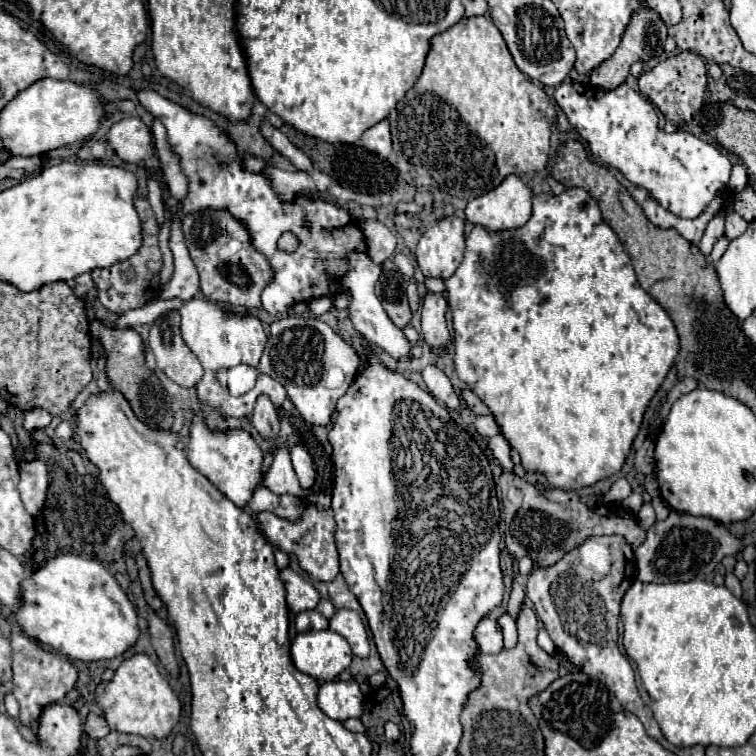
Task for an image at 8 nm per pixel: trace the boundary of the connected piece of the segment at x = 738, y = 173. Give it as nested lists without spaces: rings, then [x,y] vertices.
[[[733,166],[733,174],[731,174],[731,186],[735,192],[741,192],[747,184],[747,170],[745,166]]]

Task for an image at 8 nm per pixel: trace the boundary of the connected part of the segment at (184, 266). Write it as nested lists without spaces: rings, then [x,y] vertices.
[[[177,216],[173,218],[169,246],[175,256],[175,272],[173,272],[173,278],[169,280],[169,284],[163,286],[161,298],[167,298],[167,300],[179,298],[179,300],[187,302],[199,292],[199,274],[197,274],[197,268],[193,266],[193,260],[189,258]]]

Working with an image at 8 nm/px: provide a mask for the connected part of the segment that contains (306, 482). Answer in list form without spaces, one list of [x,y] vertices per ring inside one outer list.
[[[295,444],[291,448],[291,462],[293,462],[295,474],[299,478],[299,484],[303,488],[311,488],[315,482],[315,468],[313,468],[313,460],[311,460],[309,452],[301,444]]]

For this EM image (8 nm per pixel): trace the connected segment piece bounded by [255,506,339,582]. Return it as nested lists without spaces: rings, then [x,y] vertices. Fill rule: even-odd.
[[[307,506],[299,522],[289,522],[269,512],[261,512],[259,516],[255,516],[255,520],[259,522],[259,528],[267,536],[267,540],[289,556],[295,556],[299,560],[299,566],[309,572],[313,580],[327,582],[339,574],[339,552],[335,546],[337,522],[331,510],[317,510],[315,506]]]

